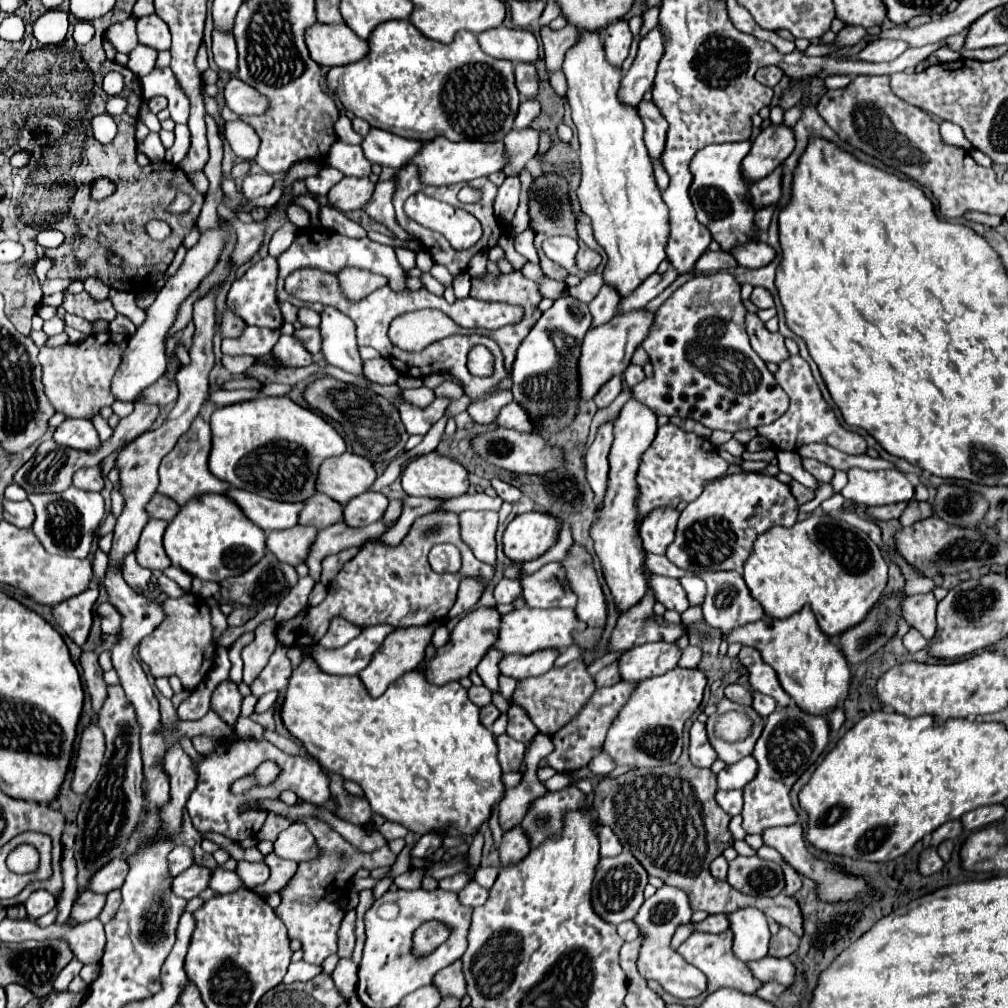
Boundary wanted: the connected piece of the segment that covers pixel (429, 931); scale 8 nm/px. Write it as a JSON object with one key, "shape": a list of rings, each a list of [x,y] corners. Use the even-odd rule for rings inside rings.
{"shape":[[[426,922],[414,934],[414,952],[430,954],[436,946],[440,946],[450,936],[450,928],[442,922]]]}

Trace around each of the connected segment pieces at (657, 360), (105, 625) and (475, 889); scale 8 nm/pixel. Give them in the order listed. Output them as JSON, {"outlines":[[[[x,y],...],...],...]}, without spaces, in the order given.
{"outlines":[[[[728,272],[698,274],[682,284],[654,314],[650,332],[642,342],[642,348],[648,352],[654,366],[654,376],[636,384],[632,396],[648,404],[658,416],[692,418],[712,430],[738,432],[772,424],[788,410],[788,396],[778,386],[774,374],[770,374],[766,362],[752,350],[746,332],[746,314],[748,310],[740,296],[740,284]]],[[[110,602],[100,604],[98,606],[98,614],[100,614],[100,620],[102,620],[102,632],[104,634],[118,634],[120,632],[122,616]]],[[[470,882],[460,894],[458,894],[458,898],[460,898],[460,902],[464,904],[464,906],[470,906],[470,908],[478,908],[478,906],[484,906],[484,902],[488,900],[488,890],[486,888],[482,888],[482,886],[478,886],[476,882]]]]}

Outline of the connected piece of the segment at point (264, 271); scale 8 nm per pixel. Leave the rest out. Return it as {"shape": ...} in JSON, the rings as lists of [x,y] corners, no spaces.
{"shape":[[[266,256],[266,258],[258,260],[256,264],[252,264],[246,270],[244,276],[234,280],[226,298],[226,307],[235,314],[240,314],[244,320],[248,320],[250,326],[264,326],[264,328],[278,330],[284,324],[284,318],[282,318],[282,310],[280,310],[280,304],[276,298],[276,280],[278,280],[276,258]]]}

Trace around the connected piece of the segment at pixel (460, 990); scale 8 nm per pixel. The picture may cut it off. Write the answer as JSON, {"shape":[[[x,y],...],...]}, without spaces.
{"shape":[[[458,958],[456,962],[452,962],[452,966],[446,966],[444,970],[440,970],[434,978],[434,984],[440,986],[440,992],[446,994],[454,994],[458,998],[462,998],[466,994],[466,980],[464,980],[464,972],[462,972],[462,960]]]}

